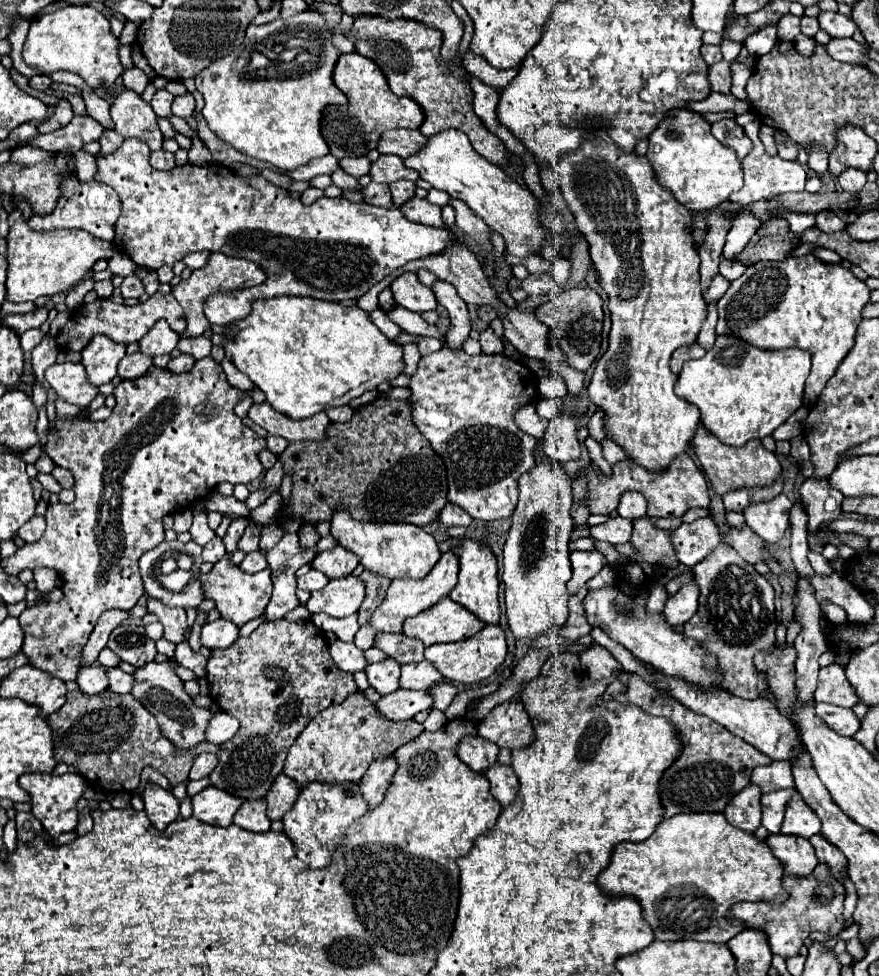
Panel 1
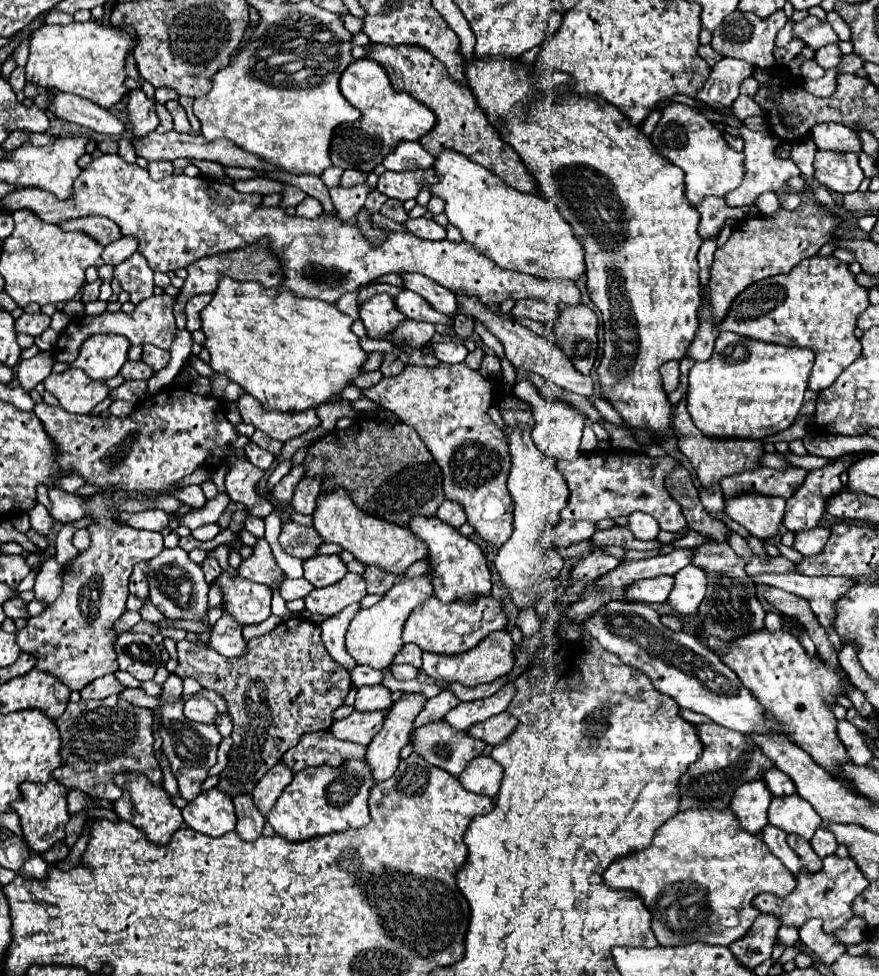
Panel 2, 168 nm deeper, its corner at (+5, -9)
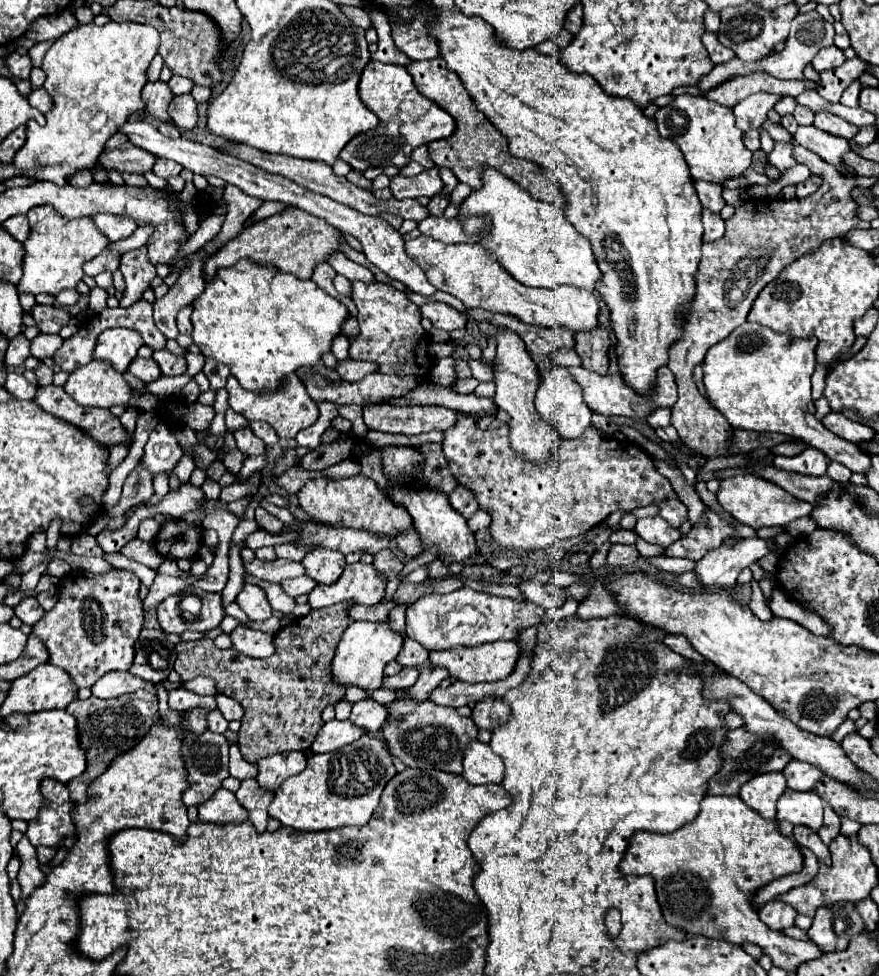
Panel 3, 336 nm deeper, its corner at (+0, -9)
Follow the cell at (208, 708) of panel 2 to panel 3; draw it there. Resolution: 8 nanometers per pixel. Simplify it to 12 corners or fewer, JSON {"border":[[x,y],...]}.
{"border":[[209,711],[207,729],[225,733],[229,723],[221,711]]}

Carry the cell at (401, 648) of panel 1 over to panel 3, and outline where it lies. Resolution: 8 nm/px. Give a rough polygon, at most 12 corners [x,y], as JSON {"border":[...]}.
{"border":[[407,637],[395,661],[403,667],[423,667],[429,651]]}

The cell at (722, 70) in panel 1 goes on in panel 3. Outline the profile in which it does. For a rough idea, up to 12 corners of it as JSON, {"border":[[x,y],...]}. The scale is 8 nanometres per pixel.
{"border":[[765,73],[735,77],[707,93],[735,107],[765,91],[797,97],[807,81],[781,81]]}

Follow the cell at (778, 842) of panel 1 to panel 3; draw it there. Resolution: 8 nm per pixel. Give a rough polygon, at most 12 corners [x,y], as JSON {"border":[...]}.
{"border":[[797,825],[793,837],[819,861],[831,863],[829,847],[815,831]]}

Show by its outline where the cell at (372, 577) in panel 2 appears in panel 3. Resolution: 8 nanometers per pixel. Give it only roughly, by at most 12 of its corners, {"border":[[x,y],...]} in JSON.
{"border":[[387,547],[375,555],[375,569],[397,577],[403,561]]}

